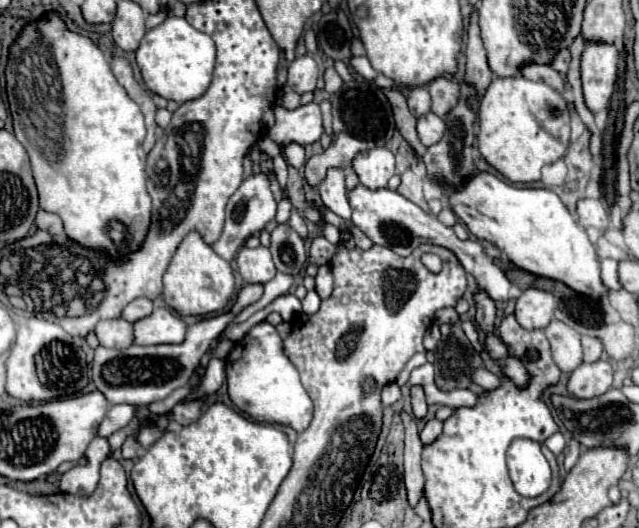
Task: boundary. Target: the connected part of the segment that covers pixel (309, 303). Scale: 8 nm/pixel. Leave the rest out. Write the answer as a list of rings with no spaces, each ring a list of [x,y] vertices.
[[[309,291],[307,297],[303,299],[303,313],[305,313],[305,315],[313,315],[313,313],[317,313],[319,303],[321,303],[319,295],[317,295],[315,291]]]

